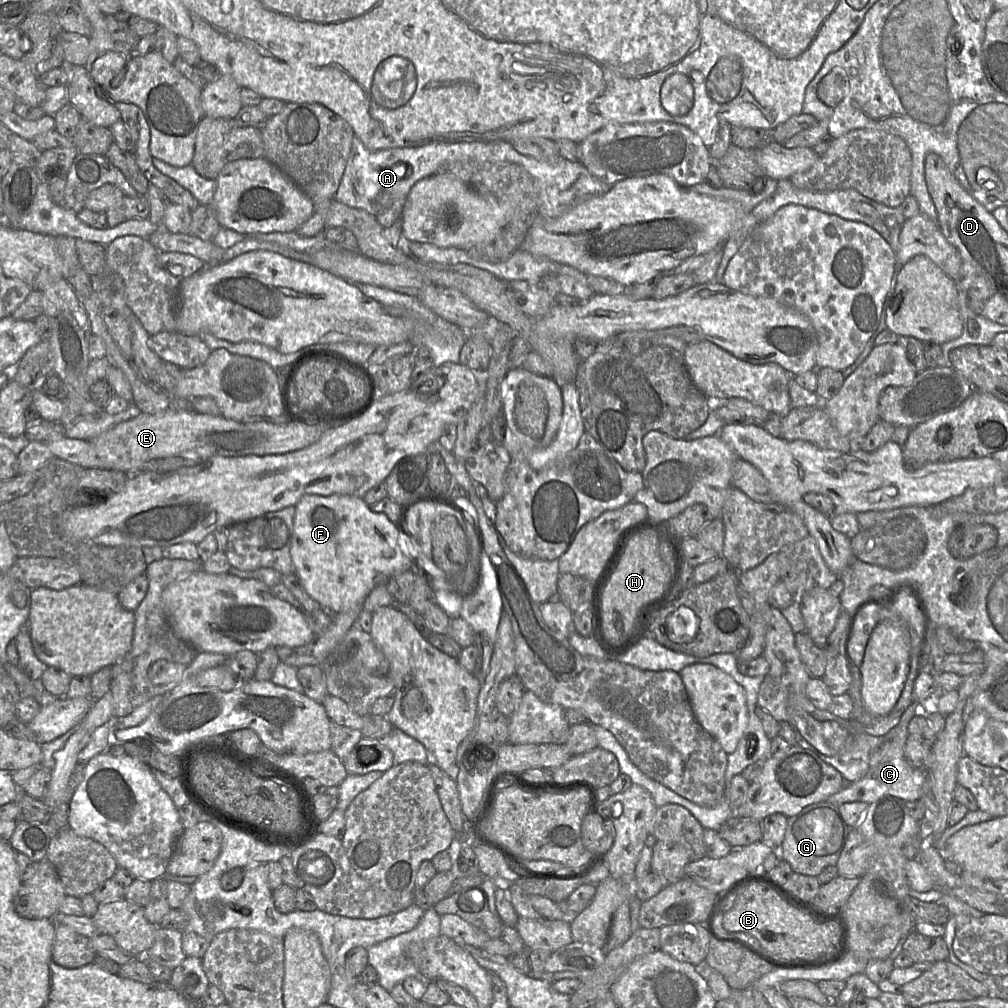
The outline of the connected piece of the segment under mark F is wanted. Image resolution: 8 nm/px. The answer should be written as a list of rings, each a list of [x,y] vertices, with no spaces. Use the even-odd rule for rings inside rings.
[[[304,495],[295,505],[290,555],[294,573],[304,590],[331,614],[347,611],[358,601],[365,600],[377,585],[409,570],[409,561],[400,548],[394,524],[385,514],[373,512],[363,498],[350,495]]]

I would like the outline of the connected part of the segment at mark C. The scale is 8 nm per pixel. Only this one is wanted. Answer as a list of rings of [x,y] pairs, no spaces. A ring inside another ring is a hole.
[[[933,697],[928,703],[922,704],[914,701],[903,713],[900,722],[884,737],[882,744],[874,750],[869,758],[869,768],[866,775],[852,783],[846,783],[837,793],[829,797],[828,802],[839,806],[847,802],[872,802],[884,797],[895,796],[903,801],[917,801],[924,792],[925,771],[914,769],[905,759],[904,748],[909,737],[908,726],[911,719],[918,713],[925,713],[928,706],[932,706]]]

